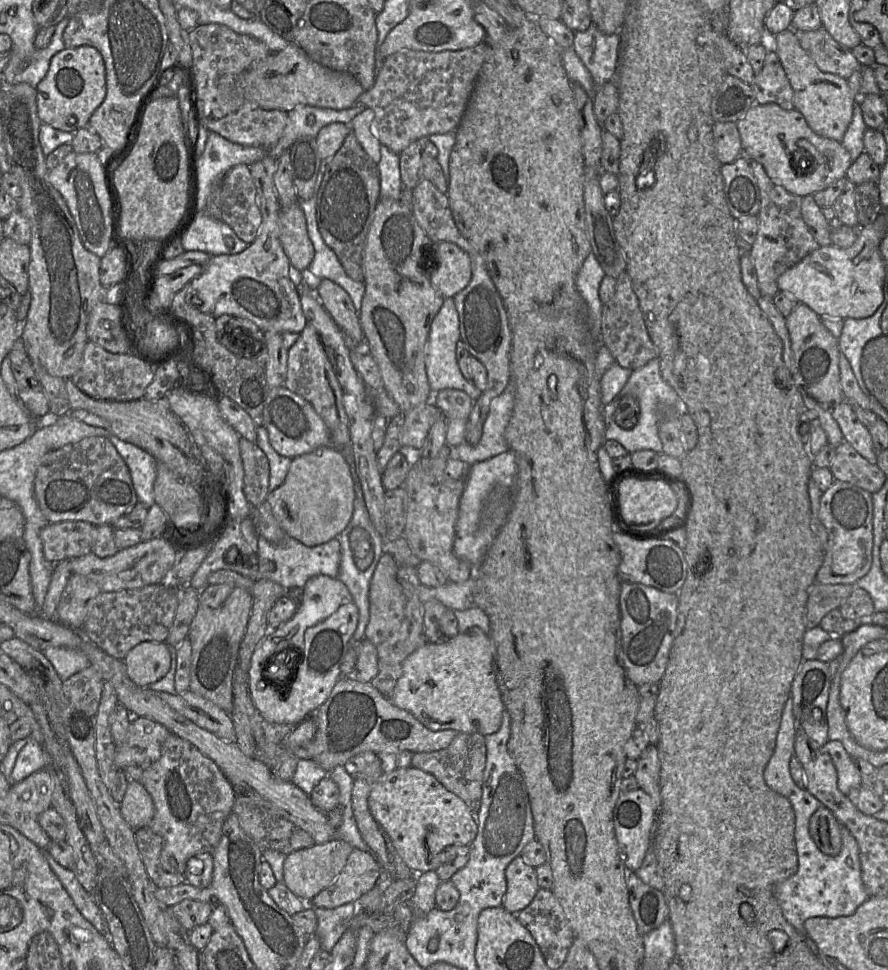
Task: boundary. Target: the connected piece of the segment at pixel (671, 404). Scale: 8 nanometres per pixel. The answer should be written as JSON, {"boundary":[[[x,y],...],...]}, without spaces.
{"boundary":[[[658,358],[650,360],[646,365],[633,370],[627,383],[617,395],[618,399],[624,396],[632,396],[641,405],[641,414],[638,423],[631,430],[619,427],[613,418],[606,428],[605,440],[619,442],[628,452],[628,455],[641,450],[651,450],[658,454],[663,453],[662,442],[659,437],[659,428],[662,421],[679,418],[685,414],[685,404],[675,390],[668,385],[661,376],[660,361]]]}

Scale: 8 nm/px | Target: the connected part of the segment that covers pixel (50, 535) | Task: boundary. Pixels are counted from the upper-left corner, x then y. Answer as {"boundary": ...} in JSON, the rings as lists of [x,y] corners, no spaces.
{"boundary":[[[84,521],[47,523],[40,531],[44,557],[56,564],[91,553],[94,529]]]}

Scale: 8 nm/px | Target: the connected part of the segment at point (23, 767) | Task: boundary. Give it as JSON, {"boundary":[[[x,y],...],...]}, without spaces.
{"boundary":[[[31,738],[19,752],[11,773],[11,784],[21,782],[34,772],[49,767],[43,746]]]}

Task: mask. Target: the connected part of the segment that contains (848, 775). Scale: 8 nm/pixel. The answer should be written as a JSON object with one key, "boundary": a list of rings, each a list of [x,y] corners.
{"boundary":[[[830,740],[825,743],[821,751],[830,755],[837,771],[838,788],[844,795],[847,796],[852,789],[861,786],[861,778],[853,758],[841,742]]]}

